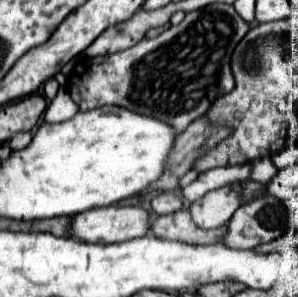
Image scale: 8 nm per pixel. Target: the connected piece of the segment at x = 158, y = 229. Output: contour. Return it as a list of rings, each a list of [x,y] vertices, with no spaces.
[[[188,209],[156,217],[152,221],[152,233],[162,239],[172,241],[184,241],[192,245],[210,245],[222,241],[222,237],[228,233],[228,225],[216,227],[216,229],[200,229],[192,221],[192,215]]]

